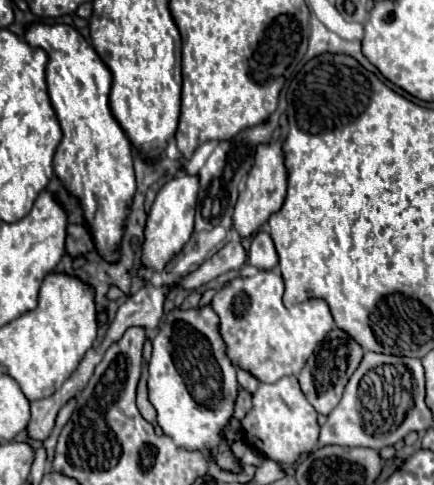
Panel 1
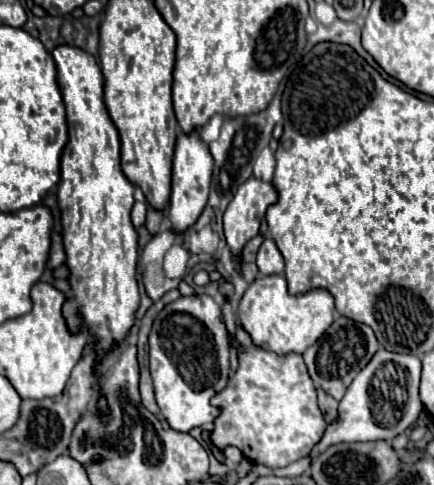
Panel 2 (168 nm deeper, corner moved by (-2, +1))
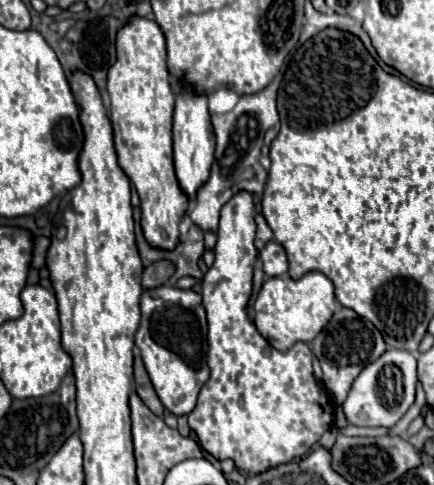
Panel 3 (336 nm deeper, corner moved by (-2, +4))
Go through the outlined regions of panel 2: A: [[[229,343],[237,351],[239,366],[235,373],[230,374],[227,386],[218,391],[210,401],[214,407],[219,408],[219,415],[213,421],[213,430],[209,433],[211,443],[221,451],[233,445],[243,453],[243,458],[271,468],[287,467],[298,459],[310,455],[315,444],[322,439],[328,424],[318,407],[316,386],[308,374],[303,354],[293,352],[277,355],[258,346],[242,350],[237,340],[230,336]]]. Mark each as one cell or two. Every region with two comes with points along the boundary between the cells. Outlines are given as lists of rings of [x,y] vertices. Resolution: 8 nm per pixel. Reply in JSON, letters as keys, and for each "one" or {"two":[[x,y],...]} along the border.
{"A":"one"}

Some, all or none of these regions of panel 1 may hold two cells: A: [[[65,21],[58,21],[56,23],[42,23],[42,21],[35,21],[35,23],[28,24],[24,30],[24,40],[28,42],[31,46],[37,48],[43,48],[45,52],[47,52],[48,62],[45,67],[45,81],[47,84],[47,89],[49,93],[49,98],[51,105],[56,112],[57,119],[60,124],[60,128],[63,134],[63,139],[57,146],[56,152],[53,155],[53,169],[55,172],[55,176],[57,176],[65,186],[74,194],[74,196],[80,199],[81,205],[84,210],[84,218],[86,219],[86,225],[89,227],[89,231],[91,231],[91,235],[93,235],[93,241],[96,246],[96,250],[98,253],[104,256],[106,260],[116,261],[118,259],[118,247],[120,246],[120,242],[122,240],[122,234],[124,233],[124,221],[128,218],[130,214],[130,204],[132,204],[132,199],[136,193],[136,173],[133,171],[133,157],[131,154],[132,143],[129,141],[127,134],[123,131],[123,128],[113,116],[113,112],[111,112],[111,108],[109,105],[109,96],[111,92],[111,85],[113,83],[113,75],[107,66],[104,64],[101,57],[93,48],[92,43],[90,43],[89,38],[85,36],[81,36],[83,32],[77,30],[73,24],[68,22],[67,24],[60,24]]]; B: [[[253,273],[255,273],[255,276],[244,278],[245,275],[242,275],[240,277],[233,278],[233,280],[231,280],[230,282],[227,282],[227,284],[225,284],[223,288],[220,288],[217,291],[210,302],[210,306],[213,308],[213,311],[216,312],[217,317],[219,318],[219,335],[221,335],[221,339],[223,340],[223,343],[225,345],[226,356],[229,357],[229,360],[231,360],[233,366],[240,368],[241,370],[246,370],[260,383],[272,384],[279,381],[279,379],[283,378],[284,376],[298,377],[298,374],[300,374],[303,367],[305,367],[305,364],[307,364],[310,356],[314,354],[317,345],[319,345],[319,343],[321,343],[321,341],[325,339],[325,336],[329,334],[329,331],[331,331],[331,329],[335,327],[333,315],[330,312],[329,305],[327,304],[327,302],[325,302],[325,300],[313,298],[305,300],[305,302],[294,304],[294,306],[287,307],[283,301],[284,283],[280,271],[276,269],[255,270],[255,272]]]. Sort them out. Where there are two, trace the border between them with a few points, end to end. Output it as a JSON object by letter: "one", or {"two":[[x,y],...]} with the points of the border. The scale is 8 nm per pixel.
{"A":"one","B":"one"}

